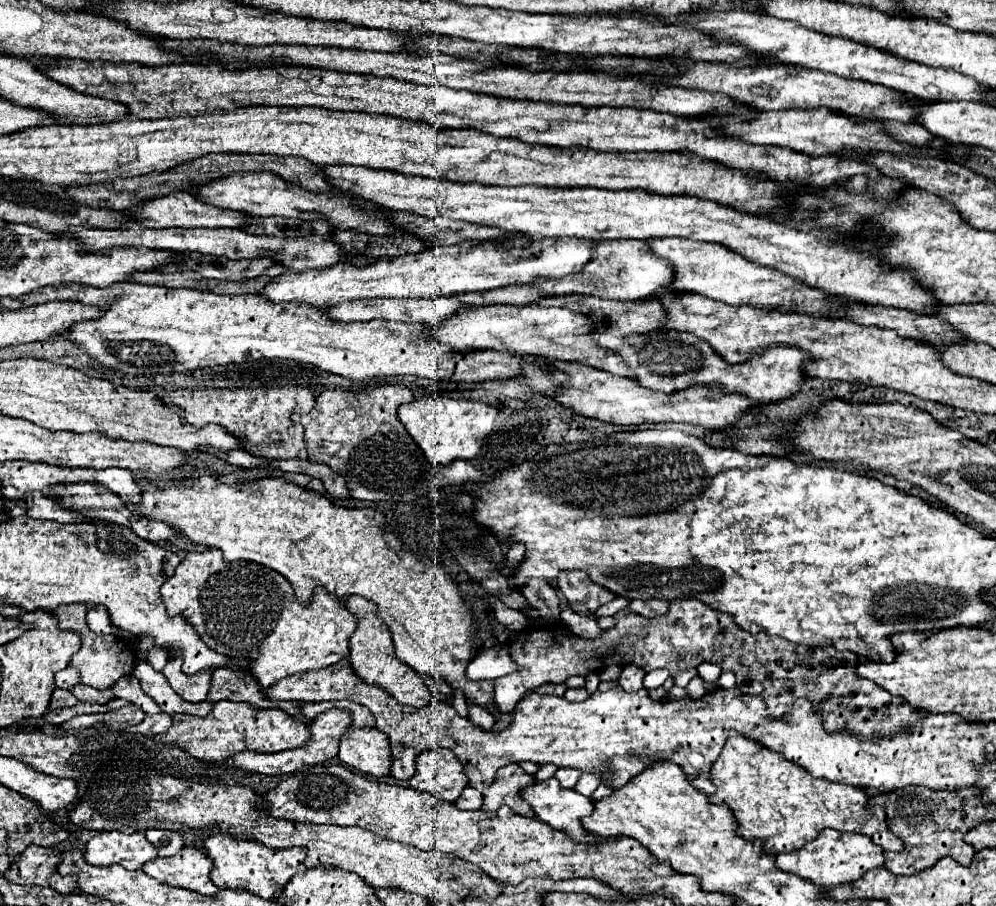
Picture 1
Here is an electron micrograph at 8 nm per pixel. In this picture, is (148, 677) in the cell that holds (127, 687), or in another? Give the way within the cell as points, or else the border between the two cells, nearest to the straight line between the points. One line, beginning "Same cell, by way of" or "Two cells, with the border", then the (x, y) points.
Two cells, with the border (131, 674), (134, 678), (138, 679), (141, 689), (157, 703), (162, 712)

